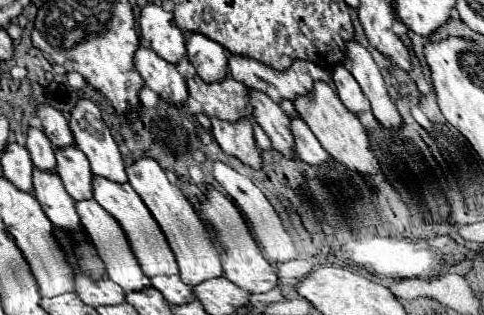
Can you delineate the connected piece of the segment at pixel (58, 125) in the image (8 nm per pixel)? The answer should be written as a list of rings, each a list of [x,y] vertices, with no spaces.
[[[37,105],[37,117],[41,119],[43,131],[55,147],[67,147],[73,143],[71,129],[61,111],[53,109],[51,105]]]

